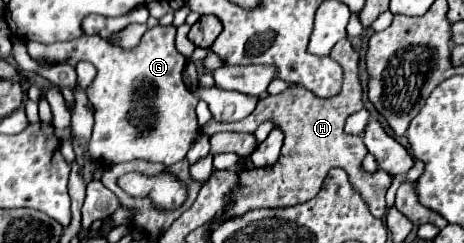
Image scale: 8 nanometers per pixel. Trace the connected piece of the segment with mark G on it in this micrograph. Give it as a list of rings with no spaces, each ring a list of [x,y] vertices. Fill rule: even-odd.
[[[156,25],[148,29],[140,43],[132,49],[122,49],[100,37],[82,35],[69,42],[43,45],[35,41],[27,44],[32,58],[44,59],[48,64],[69,63],[75,67],[79,61],[92,63],[98,69],[94,83],[86,89],[94,111],[94,127],[88,144],[92,159],[100,165],[114,165],[132,159],[144,159],[162,163],[166,167],[182,161],[196,137],[196,105],[198,99],[182,81],[182,69],[186,57],[182,57],[174,47],[176,27]],[[146,101],[146,111],[150,117],[140,123],[140,105]]]

